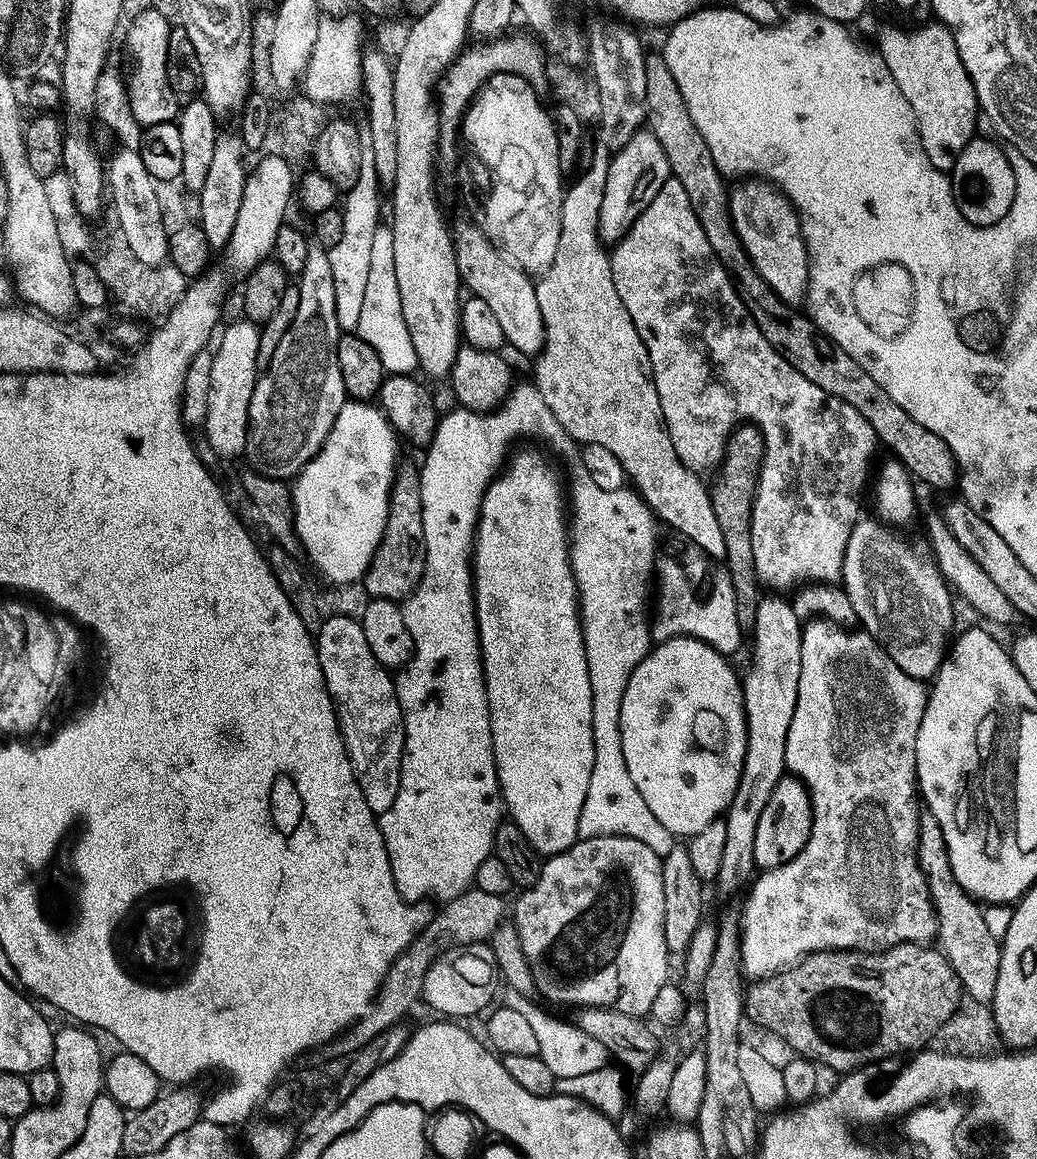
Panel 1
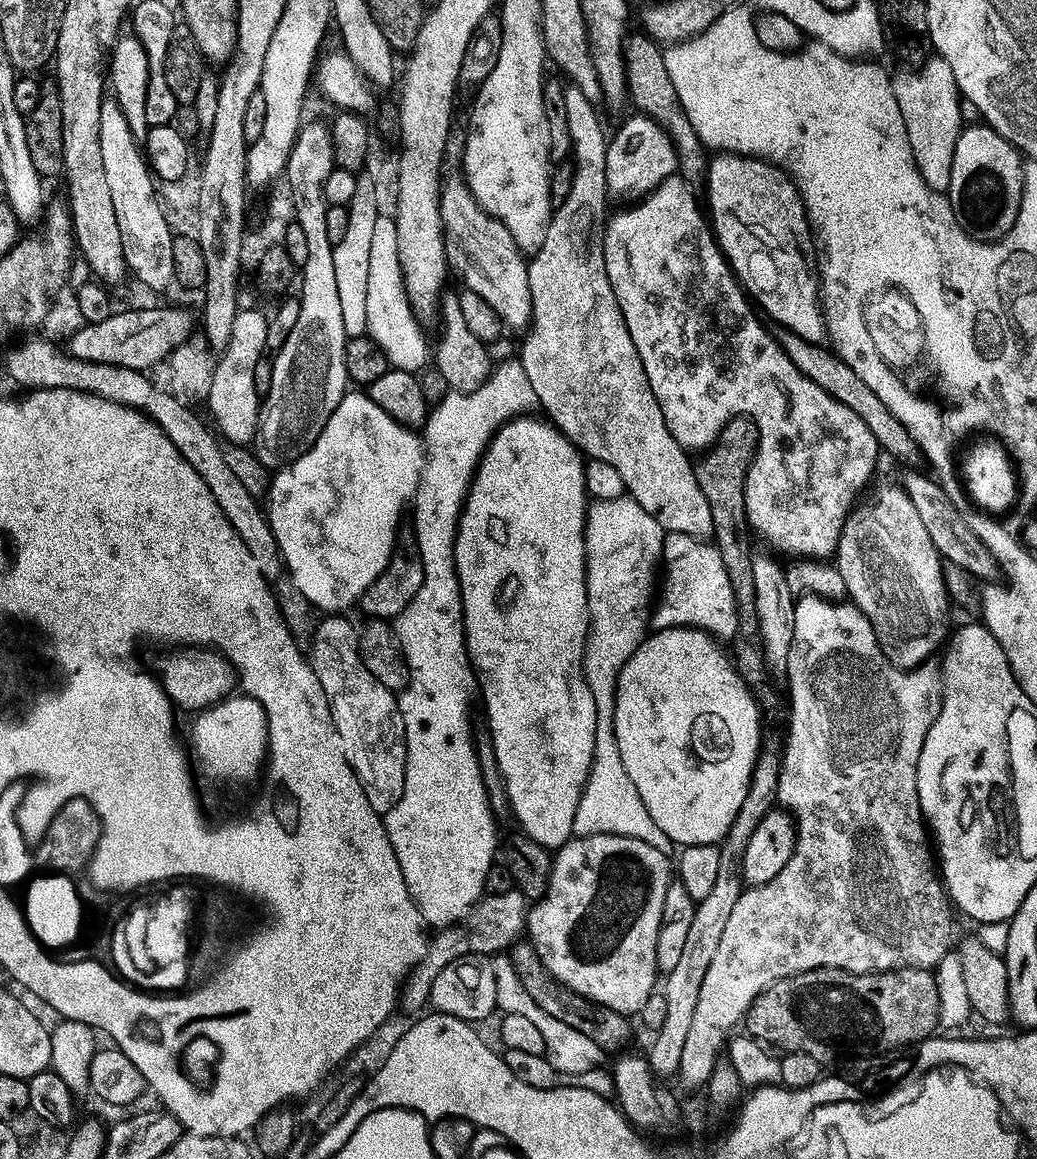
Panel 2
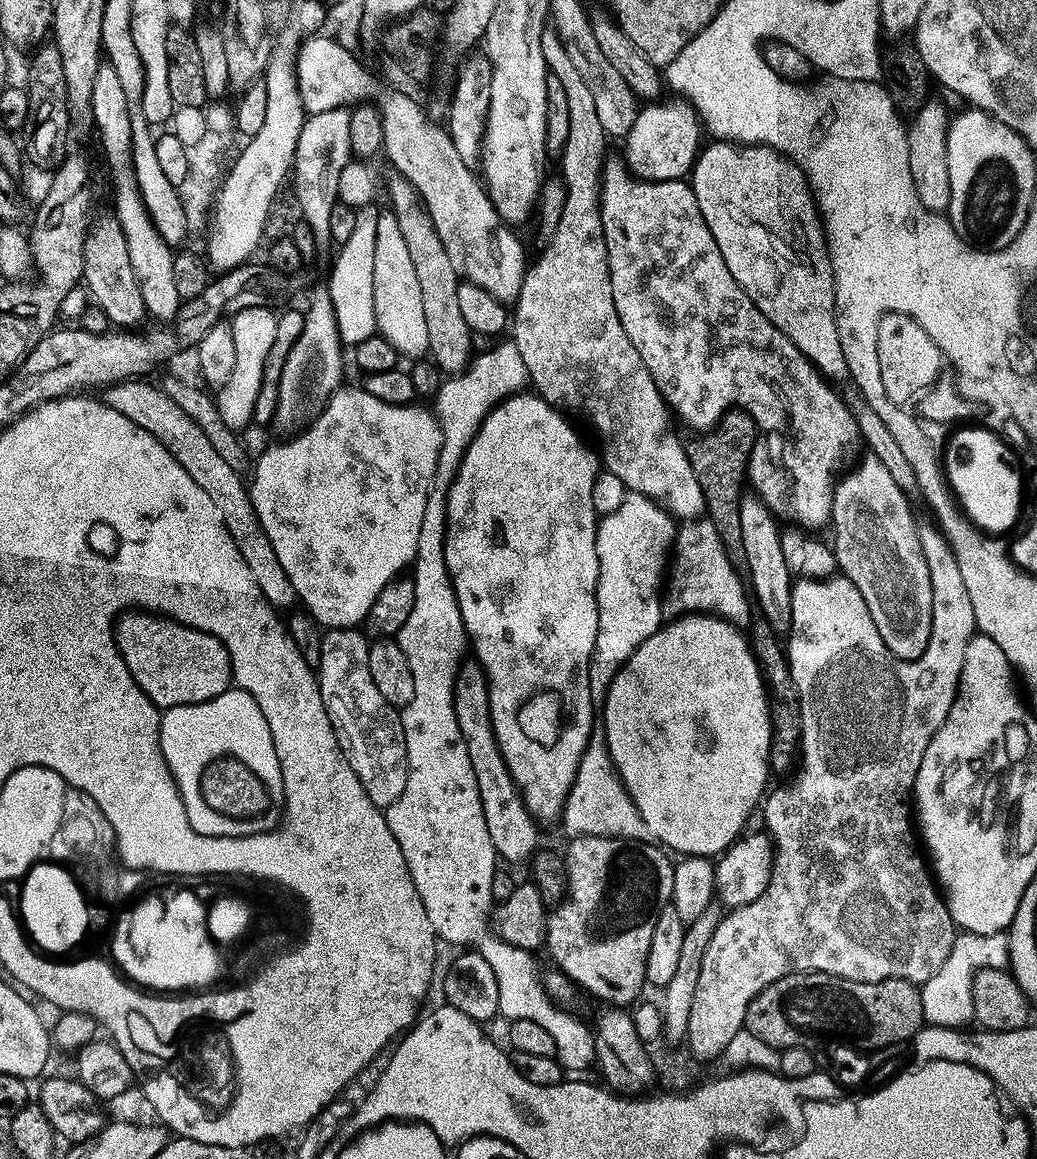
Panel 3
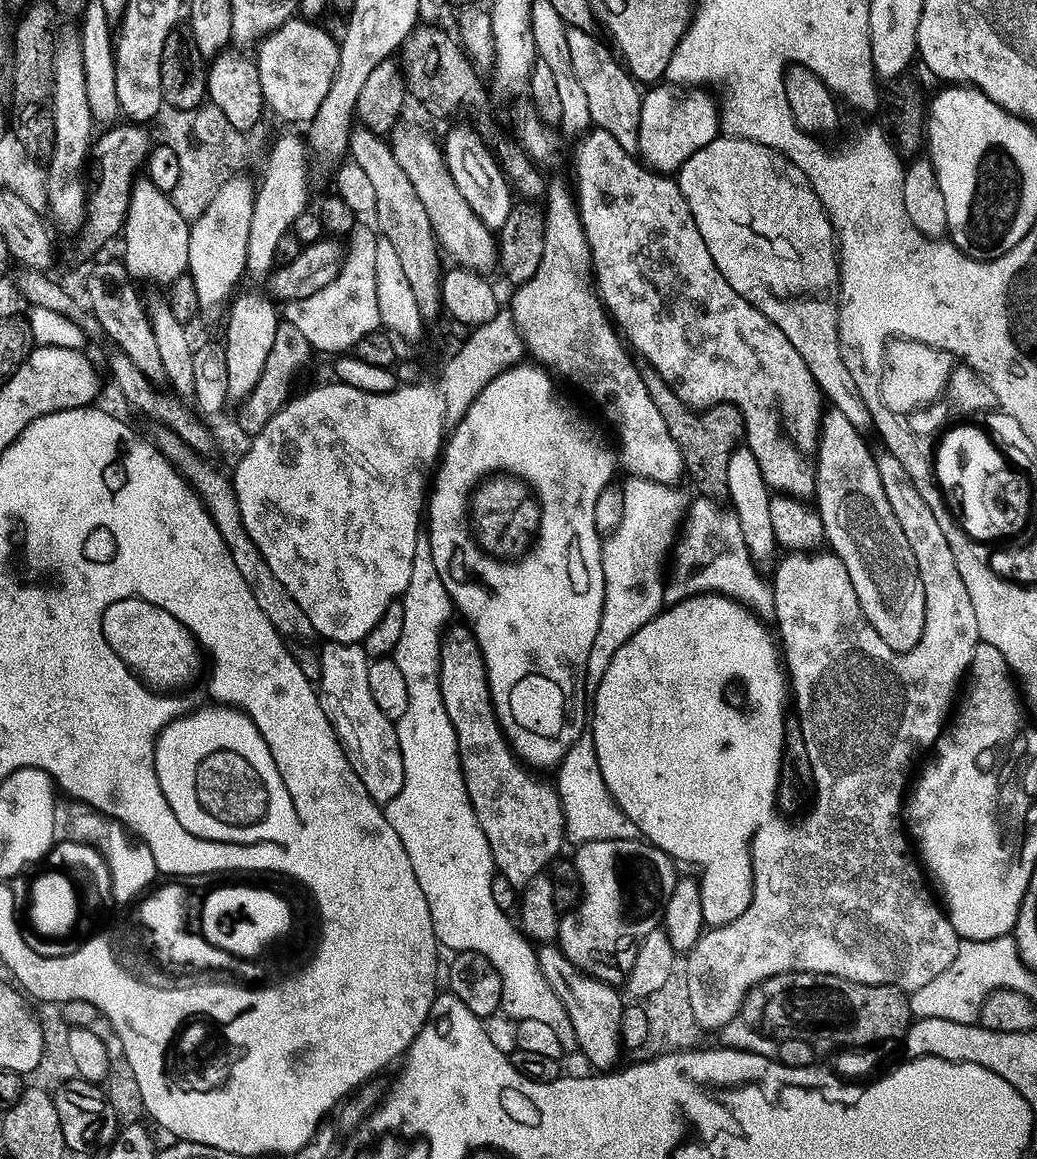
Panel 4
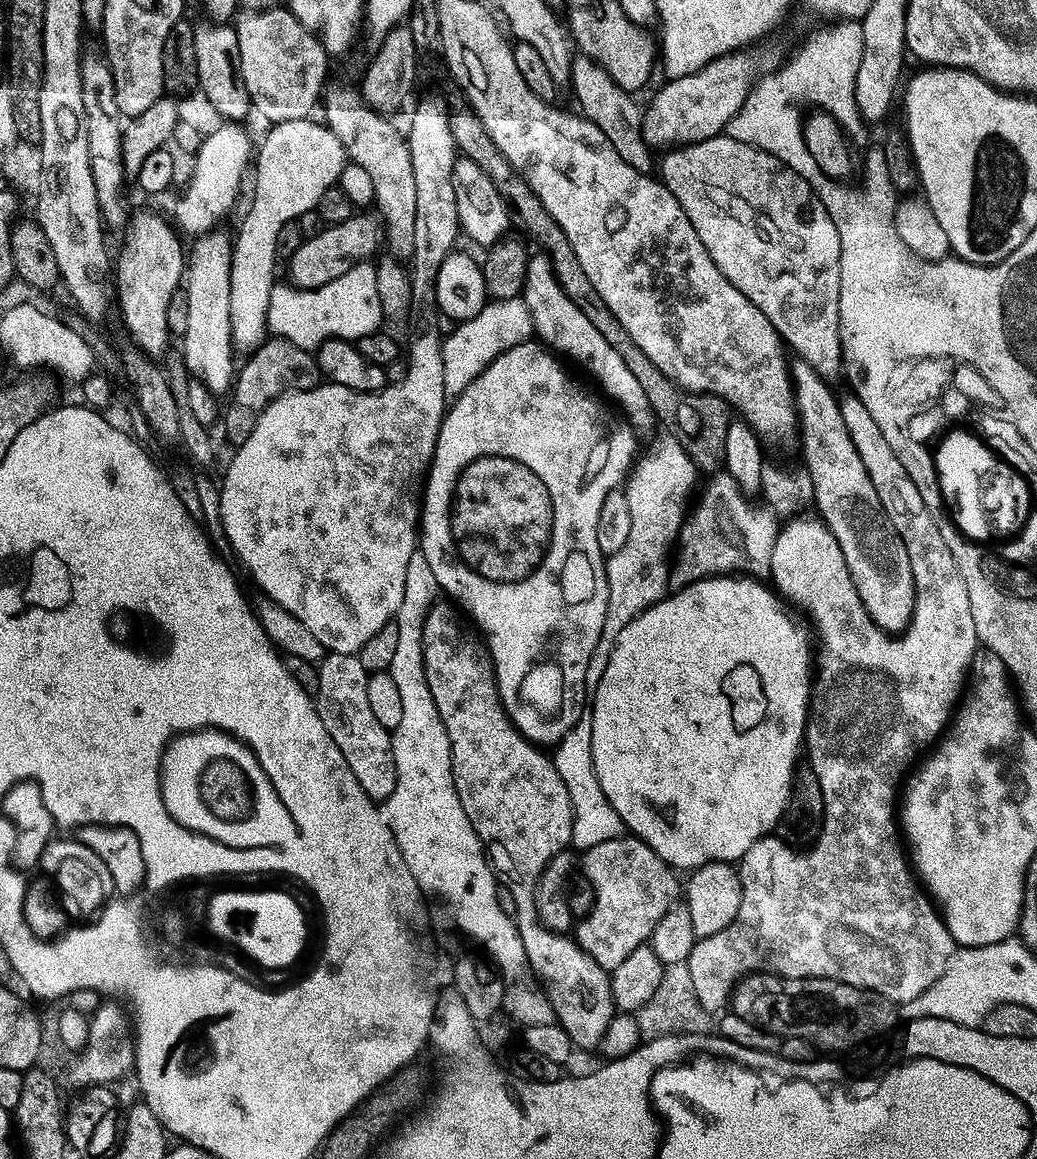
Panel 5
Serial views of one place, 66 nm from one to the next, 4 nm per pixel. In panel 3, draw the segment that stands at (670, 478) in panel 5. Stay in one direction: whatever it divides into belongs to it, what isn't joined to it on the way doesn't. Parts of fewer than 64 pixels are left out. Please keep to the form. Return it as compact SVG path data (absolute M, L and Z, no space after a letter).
M628 492L618 510L614 510L609 516L599 517L596 525L596 553L600 571L596 583L598 638L594 638L592 660L588 663L590 694L593 701L604 701L614 674L618 674L618 670L628 661L630 654L634 654L634 650L662 626L662 581L666 576L666 565L674 548L677 531L677 521L665 508L660 507L649 496L637 492Z

